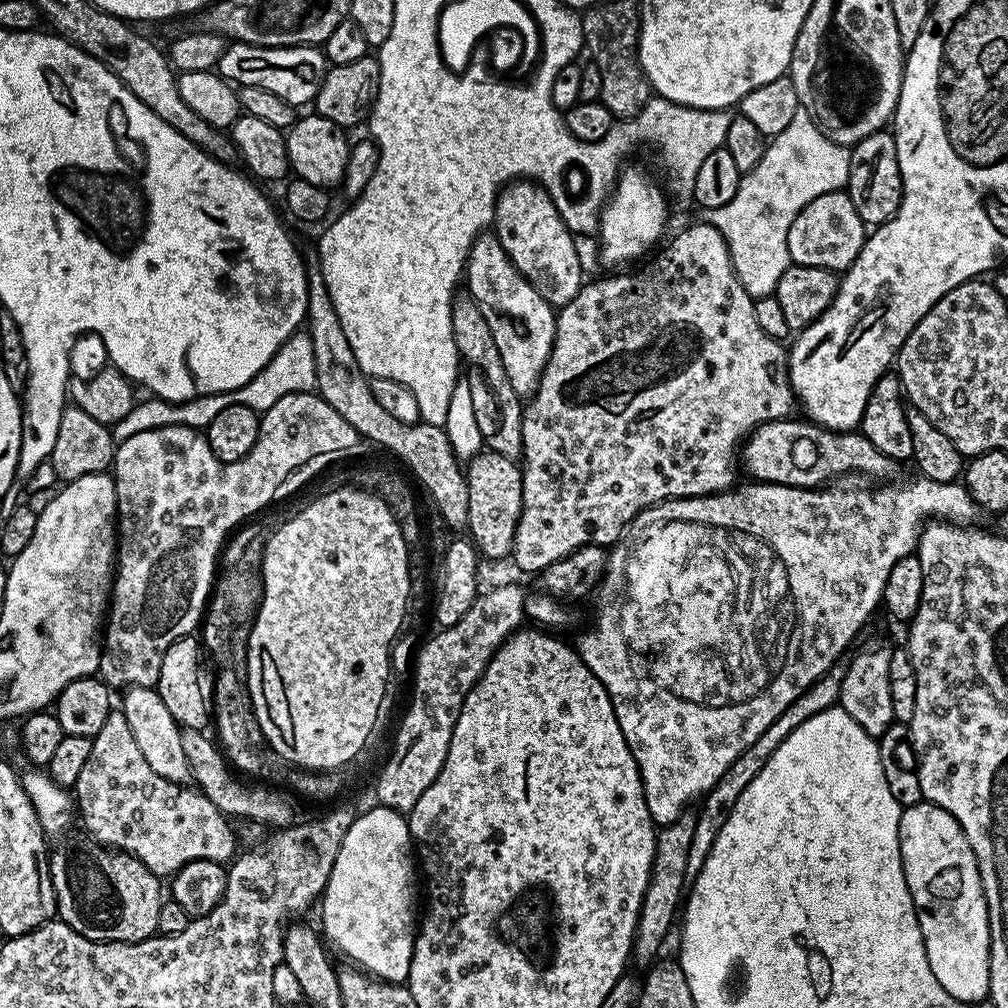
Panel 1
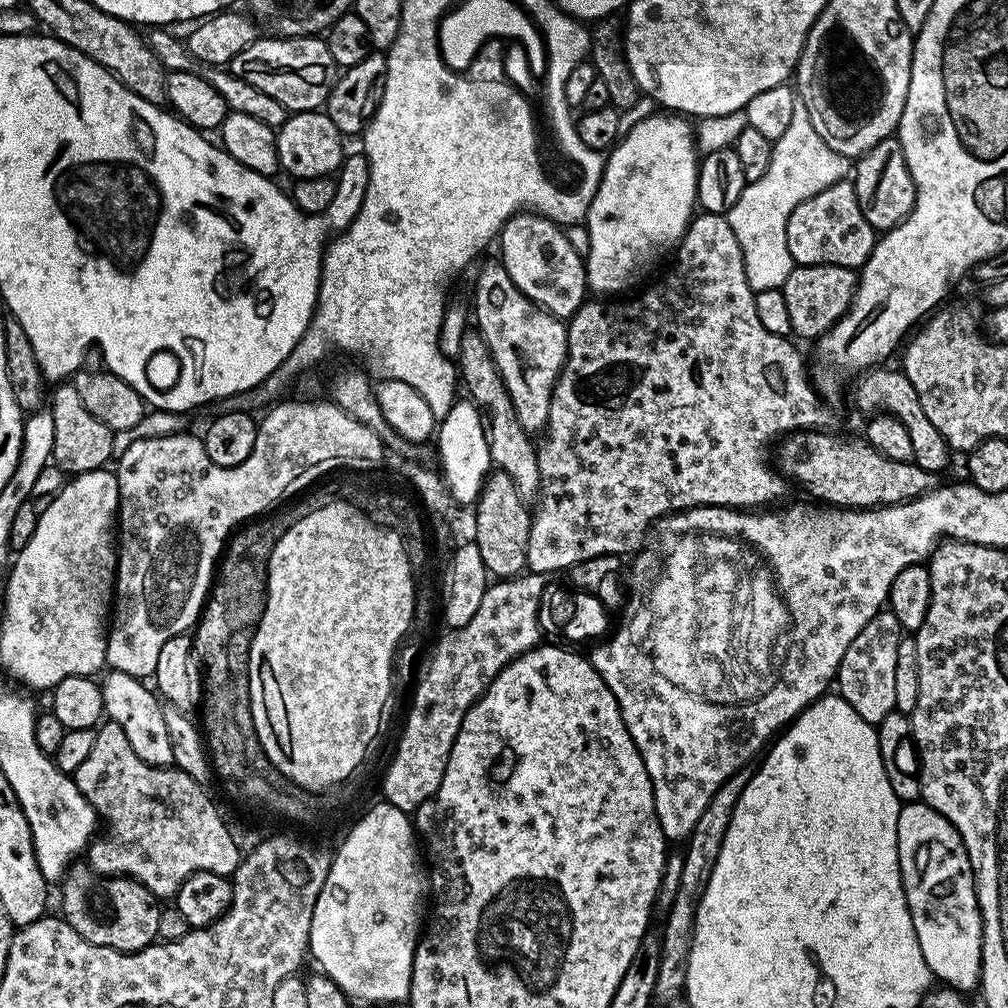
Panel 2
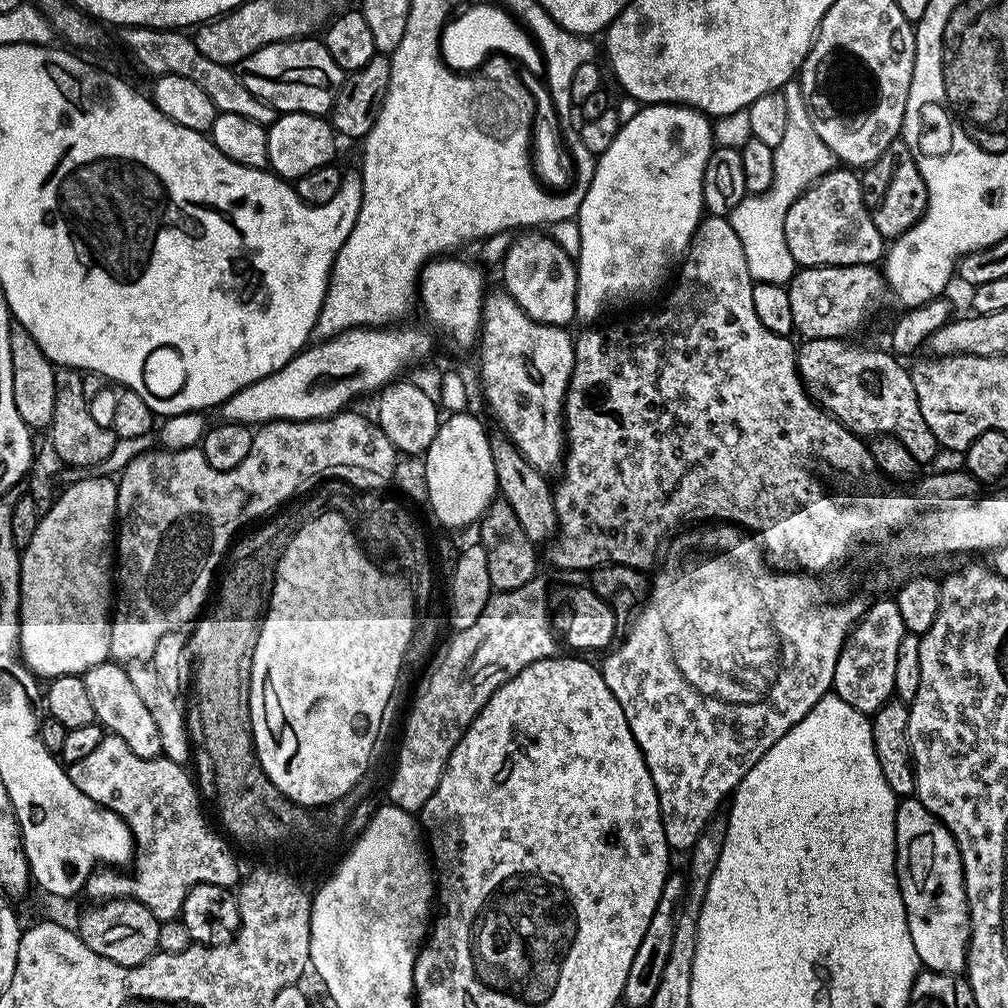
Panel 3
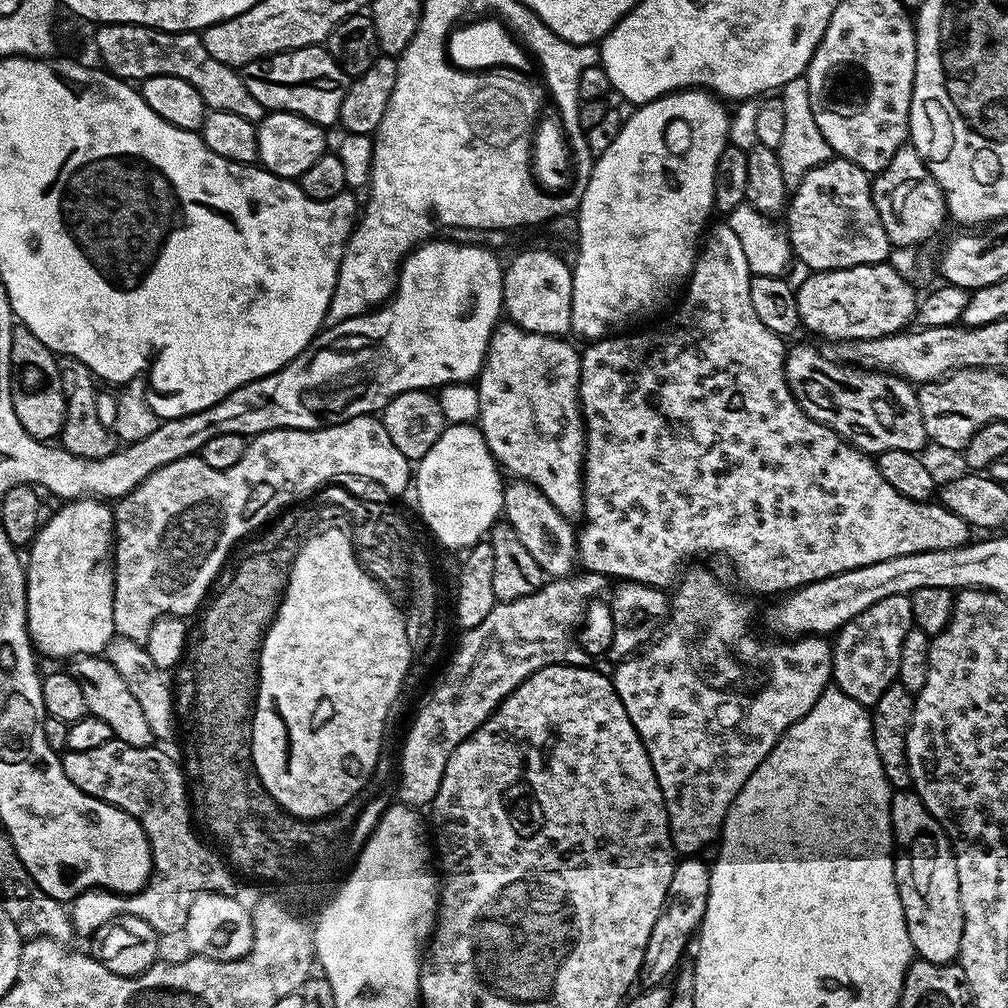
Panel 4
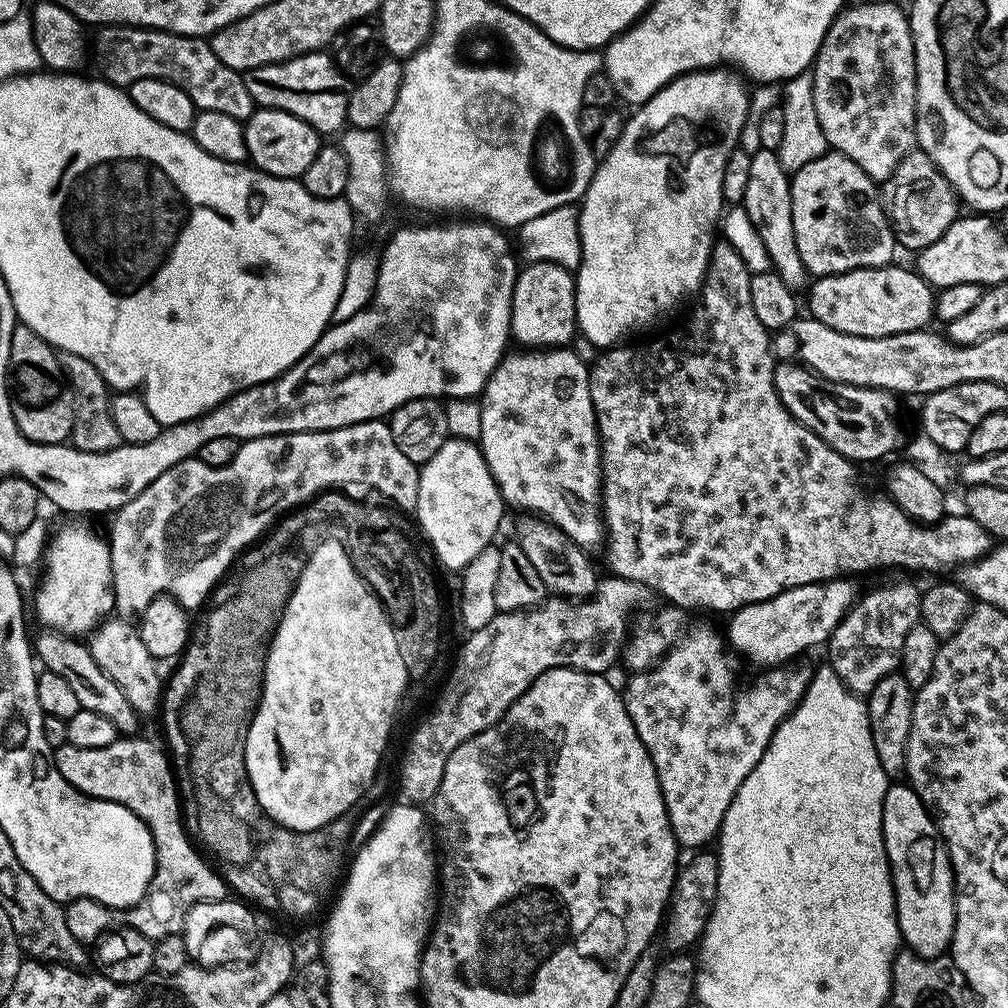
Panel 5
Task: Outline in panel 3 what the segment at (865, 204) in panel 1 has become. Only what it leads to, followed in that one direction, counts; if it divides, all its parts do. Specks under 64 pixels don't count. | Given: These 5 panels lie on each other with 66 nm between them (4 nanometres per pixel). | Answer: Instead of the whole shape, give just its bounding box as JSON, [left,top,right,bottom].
[860,138,928,242]

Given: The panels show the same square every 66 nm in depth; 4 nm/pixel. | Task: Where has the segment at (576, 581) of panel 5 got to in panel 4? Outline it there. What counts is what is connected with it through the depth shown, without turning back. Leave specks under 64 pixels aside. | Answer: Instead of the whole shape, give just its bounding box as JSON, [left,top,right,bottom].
[502,479,577,578]

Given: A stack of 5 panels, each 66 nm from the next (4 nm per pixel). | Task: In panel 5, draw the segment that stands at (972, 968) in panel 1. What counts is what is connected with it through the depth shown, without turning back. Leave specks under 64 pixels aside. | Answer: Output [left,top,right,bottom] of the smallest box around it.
[882,783,956,956]

